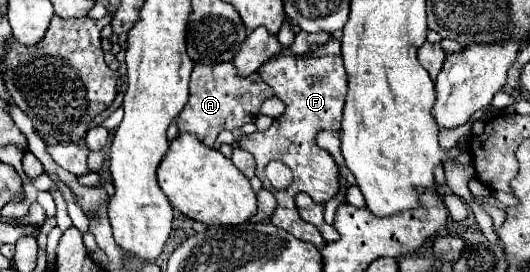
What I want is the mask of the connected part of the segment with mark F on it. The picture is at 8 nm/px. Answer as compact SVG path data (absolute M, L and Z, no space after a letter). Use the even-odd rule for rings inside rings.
M274 57L266 61L258 69L260 77L274 89L274 95L281 99L286 107L284 115L274 119L274 123L266 131L256 131L252 135L246 135L240 129L234 129L234 137L240 143L242 149L254 155L256 159L256 177L262 181L264 189L274 193L278 207L274 215L270 217L270 223L292 233L296 239L310 241L316 245L316 249L324 249L326 241L318 233L314 225L304 221L298 213L298 207L294 203L294 195L304 191L308 193L314 201L330 201L340 185L338 185L338 167L332 159L332 155L316 145L316 133L318 131L340 131L340 121L342 121L342 109L346 103L346 93L348 93L348 77L342 65L342 57L308 57L308 59L296 59L296 57ZM278 159L284 161L292 173L294 173L294 183L286 191L274 191L272 185L268 183L264 175L264 167L268 161Z

